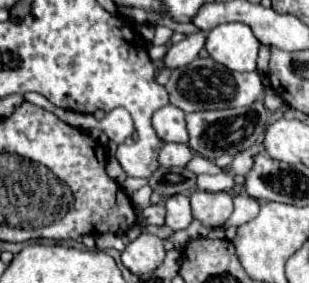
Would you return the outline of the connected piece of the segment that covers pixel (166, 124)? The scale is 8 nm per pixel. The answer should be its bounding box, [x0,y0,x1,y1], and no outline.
[152,105,188,143]

